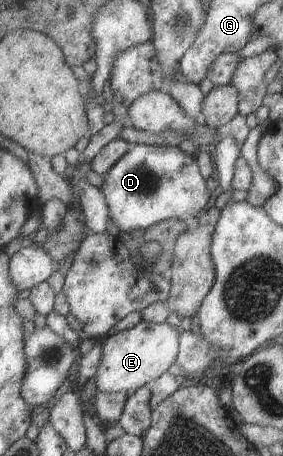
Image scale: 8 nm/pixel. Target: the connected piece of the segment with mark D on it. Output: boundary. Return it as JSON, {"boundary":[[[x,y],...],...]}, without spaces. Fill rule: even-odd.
{"boundary":[[[136,144],[104,176],[101,189],[107,196],[114,223],[129,233],[171,219],[189,221],[200,216],[216,196],[211,194],[198,157],[189,155],[181,146],[153,144]]]}

